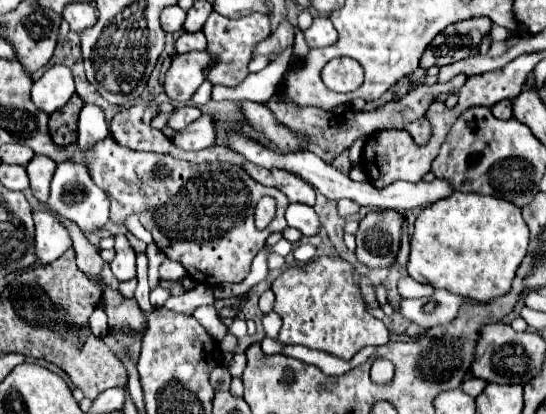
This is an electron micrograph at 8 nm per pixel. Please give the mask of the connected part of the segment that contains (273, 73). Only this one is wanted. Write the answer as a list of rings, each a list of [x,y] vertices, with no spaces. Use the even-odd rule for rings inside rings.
[[[288,48],[277,56],[267,68],[263,68],[257,74],[249,74],[245,82],[239,84],[239,88],[225,88],[221,84],[215,84],[211,90],[211,100],[253,100],[253,102],[267,102],[275,90],[279,88],[279,82],[289,68],[293,48]]]

